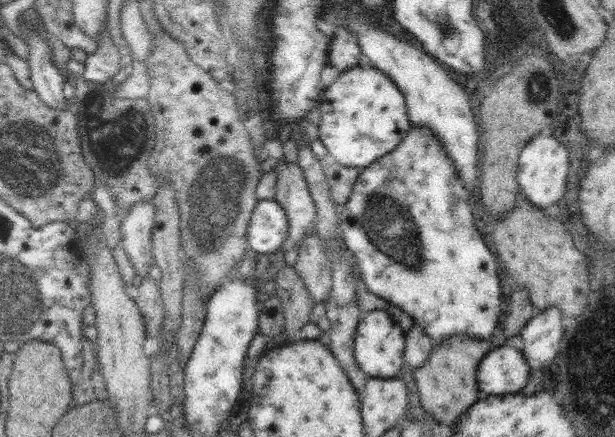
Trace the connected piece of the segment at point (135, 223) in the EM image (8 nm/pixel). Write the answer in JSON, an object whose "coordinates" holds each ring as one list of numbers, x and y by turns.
{"coordinates":[[151,200,138,202,121,222,120,235,117,241,128,255,135,269,137,280,149,274,152,258,152,227,156,212]]}

